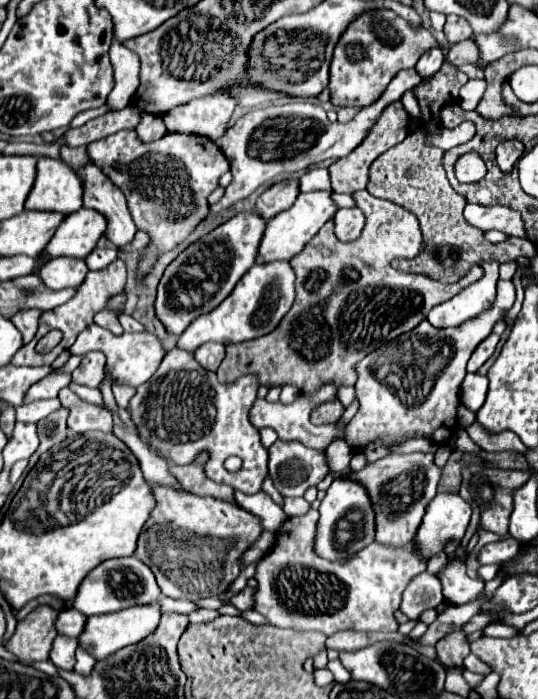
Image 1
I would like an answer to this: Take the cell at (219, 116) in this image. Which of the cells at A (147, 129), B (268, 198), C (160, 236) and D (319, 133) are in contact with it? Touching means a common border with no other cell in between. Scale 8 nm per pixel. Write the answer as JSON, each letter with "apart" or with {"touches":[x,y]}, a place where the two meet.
{"A":{"touches":[164,123]},"B":"apart","C":{"touches":[193,134]},"D":{"touches":[223,134]}}

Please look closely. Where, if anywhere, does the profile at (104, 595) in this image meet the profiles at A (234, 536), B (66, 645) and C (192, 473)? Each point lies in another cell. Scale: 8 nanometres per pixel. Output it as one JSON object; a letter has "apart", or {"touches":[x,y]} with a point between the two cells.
{"A":{"touches":[151,571]},"B":"apart","C":"apart"}

